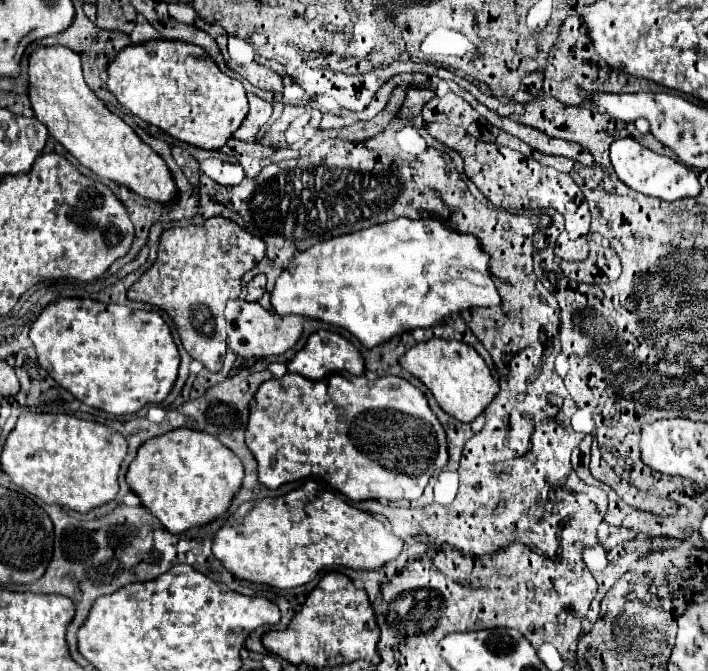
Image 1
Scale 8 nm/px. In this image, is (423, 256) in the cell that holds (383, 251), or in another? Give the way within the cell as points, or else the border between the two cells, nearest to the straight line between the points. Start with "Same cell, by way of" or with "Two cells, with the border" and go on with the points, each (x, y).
Same cell, by way of (403, 250)

